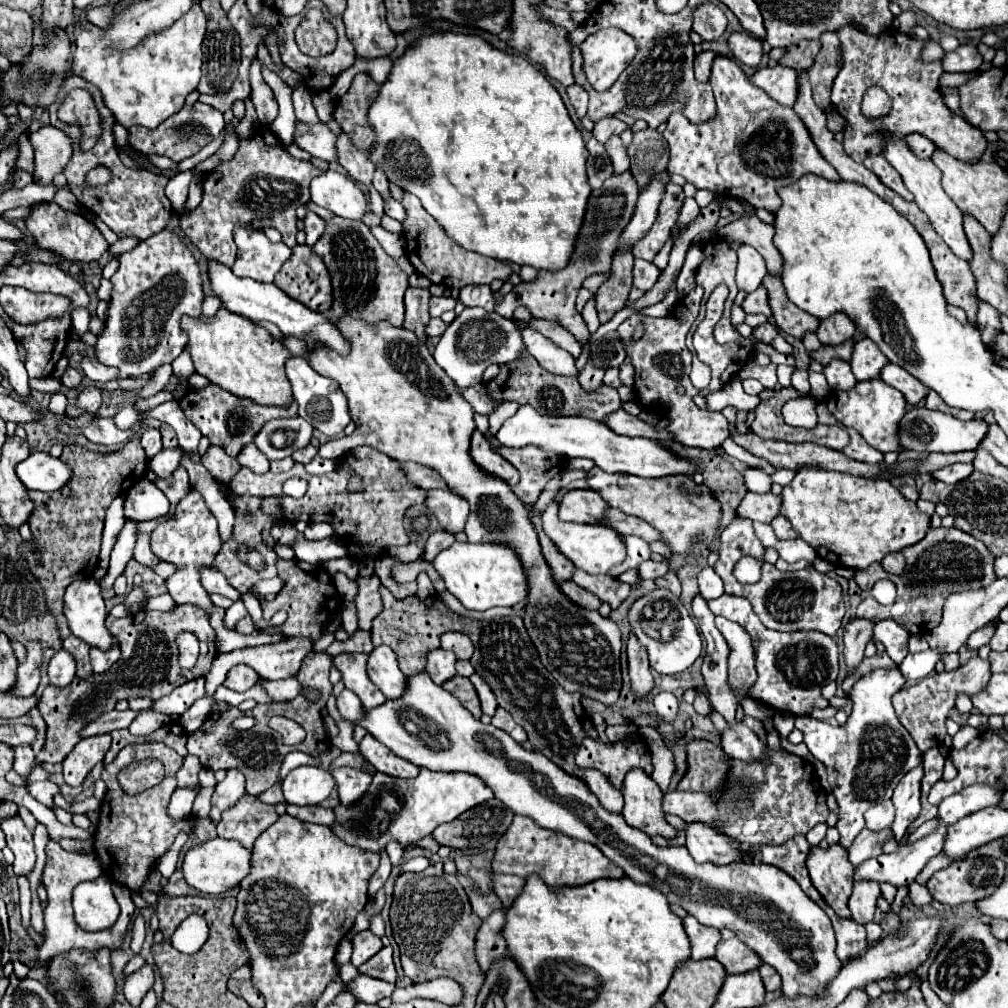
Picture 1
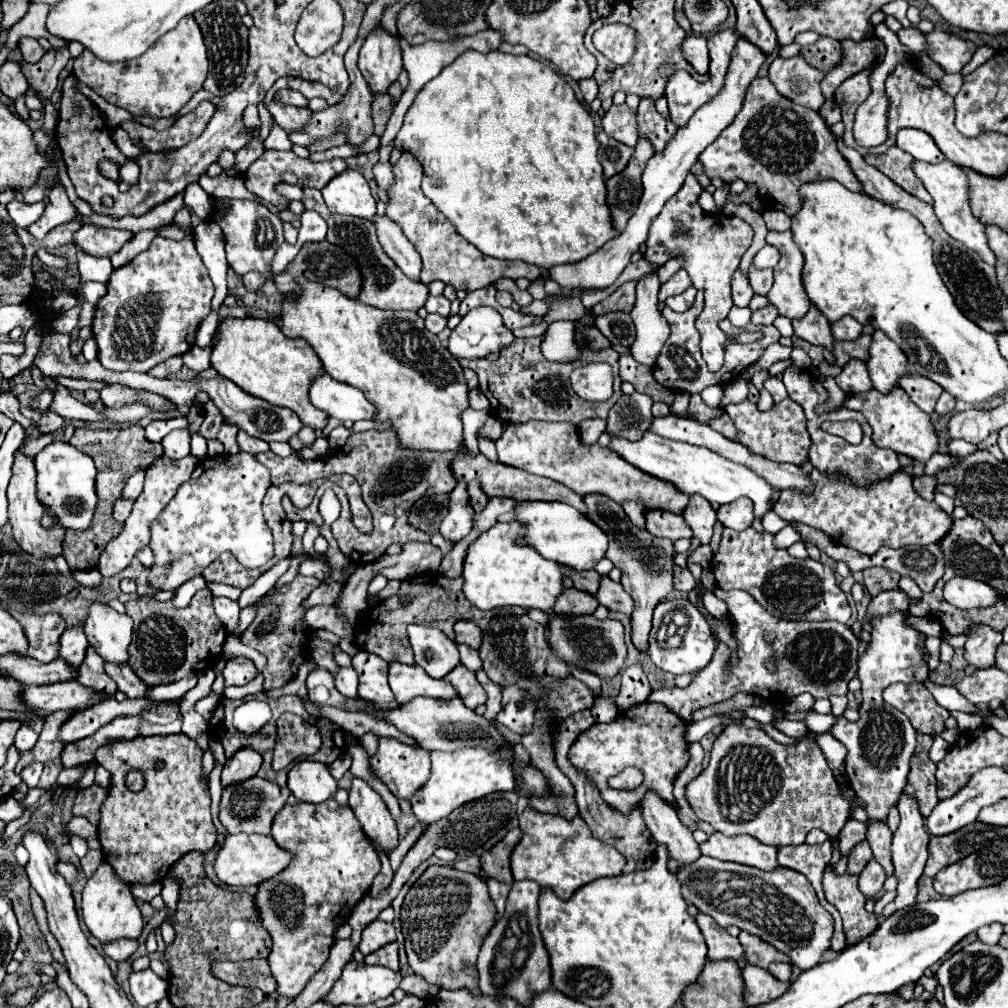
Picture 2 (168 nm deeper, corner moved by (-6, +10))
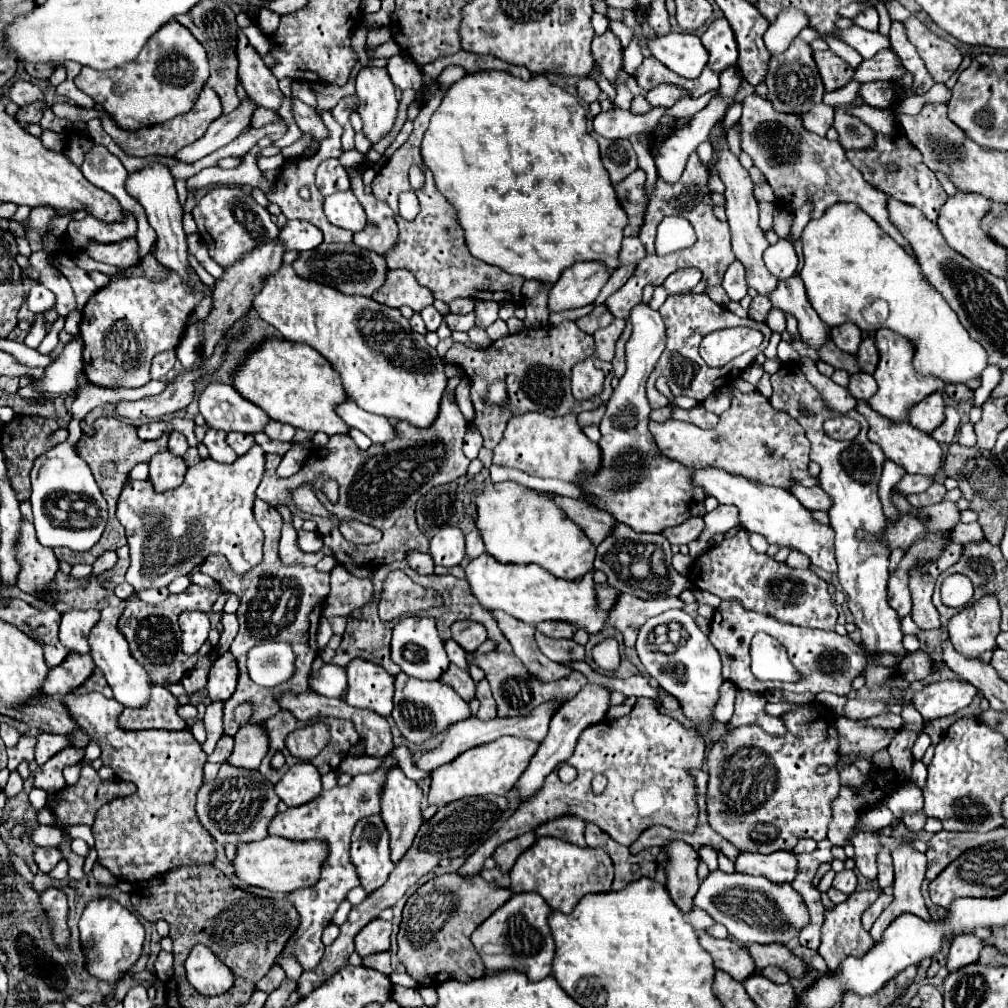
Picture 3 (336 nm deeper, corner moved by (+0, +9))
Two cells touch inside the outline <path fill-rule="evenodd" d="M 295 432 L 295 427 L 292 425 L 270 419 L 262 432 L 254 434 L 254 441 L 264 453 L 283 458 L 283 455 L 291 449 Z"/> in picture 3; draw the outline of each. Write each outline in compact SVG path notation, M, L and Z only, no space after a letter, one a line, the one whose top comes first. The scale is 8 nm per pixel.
M269 420L269 424L263 428L263 433L270 439L280 442L293 443L293 436L295 436L295 427L281 423L281 421Z
M255 433L254 434L255 444L259 445L263 452L266 454L274 454L283 458L283 455L291 449L291 443L280 442L277 440L270 439L266 437L265 433Z

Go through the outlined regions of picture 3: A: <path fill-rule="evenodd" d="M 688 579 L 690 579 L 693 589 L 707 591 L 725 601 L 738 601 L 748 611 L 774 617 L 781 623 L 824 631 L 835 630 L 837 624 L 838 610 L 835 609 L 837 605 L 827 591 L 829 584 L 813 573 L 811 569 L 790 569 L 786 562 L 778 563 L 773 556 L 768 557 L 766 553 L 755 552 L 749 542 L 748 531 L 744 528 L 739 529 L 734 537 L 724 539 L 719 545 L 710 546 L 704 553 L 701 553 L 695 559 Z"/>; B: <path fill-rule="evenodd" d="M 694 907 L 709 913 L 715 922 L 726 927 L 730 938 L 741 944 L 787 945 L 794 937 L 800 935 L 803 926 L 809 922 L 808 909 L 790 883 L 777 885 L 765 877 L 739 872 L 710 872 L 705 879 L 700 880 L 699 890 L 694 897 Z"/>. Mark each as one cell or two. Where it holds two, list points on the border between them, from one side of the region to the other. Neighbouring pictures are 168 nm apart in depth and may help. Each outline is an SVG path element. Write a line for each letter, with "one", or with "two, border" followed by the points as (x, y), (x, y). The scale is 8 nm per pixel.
A: one
B: one

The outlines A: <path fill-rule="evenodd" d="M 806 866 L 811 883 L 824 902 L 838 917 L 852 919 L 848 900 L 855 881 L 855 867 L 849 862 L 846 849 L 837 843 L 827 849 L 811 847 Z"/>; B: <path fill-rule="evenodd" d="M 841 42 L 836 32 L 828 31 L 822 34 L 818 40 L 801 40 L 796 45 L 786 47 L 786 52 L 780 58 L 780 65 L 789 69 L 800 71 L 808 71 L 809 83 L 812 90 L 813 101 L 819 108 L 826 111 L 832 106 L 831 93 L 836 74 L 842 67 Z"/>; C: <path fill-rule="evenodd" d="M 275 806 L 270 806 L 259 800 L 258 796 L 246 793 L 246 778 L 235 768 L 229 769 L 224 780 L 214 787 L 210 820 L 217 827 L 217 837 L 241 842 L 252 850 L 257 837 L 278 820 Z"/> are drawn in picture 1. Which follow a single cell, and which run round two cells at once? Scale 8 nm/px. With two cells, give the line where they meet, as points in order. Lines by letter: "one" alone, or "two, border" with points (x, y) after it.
A: one
B: two, border (818, 40), (821, 44), (820, 49), (808, 70)
C: two, border (246, 793), (226, 809), (216, 823)

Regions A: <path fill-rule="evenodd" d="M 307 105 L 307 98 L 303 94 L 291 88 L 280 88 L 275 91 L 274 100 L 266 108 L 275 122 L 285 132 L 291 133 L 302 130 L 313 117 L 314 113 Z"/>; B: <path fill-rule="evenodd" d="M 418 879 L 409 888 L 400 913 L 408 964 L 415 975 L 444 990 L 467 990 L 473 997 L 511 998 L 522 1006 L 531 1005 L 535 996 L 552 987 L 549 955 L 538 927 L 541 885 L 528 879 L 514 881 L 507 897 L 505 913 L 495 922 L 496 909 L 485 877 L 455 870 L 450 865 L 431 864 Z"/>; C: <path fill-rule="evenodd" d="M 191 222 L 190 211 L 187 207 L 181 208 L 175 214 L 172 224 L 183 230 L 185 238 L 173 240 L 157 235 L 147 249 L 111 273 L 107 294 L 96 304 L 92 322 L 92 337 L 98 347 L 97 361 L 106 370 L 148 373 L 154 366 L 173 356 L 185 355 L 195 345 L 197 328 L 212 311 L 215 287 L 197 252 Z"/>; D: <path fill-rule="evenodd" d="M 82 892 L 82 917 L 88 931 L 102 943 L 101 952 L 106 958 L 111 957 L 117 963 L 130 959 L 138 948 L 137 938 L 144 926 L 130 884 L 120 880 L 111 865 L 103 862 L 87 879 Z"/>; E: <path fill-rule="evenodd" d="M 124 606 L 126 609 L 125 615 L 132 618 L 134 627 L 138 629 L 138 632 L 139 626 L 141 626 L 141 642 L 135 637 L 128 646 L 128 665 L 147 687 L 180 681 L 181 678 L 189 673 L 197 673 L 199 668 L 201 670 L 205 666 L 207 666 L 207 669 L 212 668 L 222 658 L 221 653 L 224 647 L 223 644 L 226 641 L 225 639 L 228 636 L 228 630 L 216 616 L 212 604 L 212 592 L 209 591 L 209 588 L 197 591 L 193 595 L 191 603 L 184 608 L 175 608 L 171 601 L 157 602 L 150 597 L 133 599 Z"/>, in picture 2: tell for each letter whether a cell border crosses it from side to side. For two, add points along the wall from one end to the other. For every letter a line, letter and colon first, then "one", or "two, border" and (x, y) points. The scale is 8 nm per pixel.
A: two, border (274, 100), (283, 104), (306, 107)
B: two, border (495, 922), (482, 942), (475, 964), (477, 984), (482, 994)
C: one
D: two, border (136, 938), (118, 938), (102, 943)
E: one

